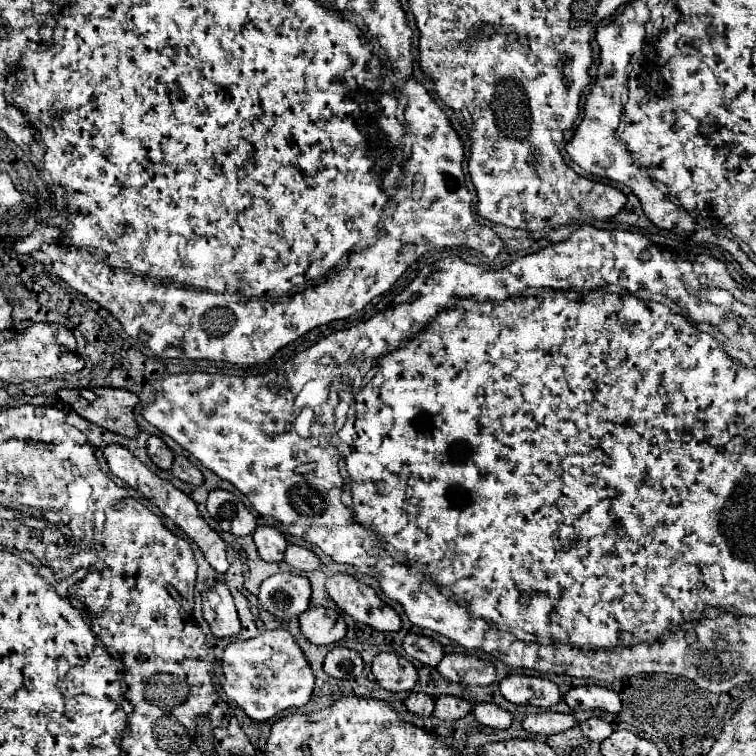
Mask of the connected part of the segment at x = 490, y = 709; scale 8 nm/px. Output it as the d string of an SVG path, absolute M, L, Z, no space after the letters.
M481 703L473 709L475 719L485 725L485 727L493 727L493 729L507 729L511 725L511 713L507 713L505 709L493 705L493 703Z

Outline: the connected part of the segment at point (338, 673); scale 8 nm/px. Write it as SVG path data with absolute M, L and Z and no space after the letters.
M333 647L325 657L325 673L335 679L357 679L363 671L363 659L347 647Z

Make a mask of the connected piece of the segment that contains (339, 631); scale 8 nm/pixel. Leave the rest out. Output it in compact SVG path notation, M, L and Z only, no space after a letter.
M307 609L299 617L301 633L315 645L331 645L345 637L347 625L339 611L333 609Z

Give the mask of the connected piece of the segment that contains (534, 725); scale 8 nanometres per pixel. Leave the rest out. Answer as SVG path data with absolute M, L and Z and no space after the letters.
M545 711L545 713L537 713L537 715L529 715L523 721L523 727L527 733L535 733L535 735L553 735L553 733L561 733L567 731L575 725L575 717L573 715L563 715L563 713L555 713L555 711Z

